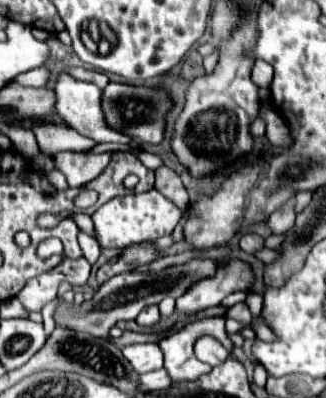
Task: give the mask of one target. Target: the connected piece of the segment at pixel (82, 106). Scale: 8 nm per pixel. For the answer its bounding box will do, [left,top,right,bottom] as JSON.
[54,74,130,144]

